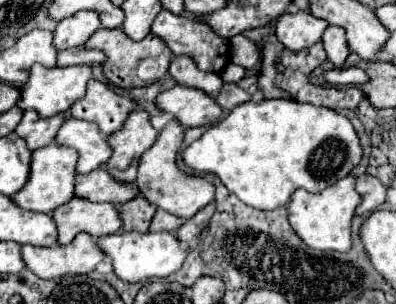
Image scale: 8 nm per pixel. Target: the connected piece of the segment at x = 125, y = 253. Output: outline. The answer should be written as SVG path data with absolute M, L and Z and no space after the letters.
M118 232L118 234L98 238L96 244L112 260L114 274L128 284L148 282L152 278L164 278L164 276L180 270L184 258L186 258L186 250L180 248L180 242L172 232L144 232L144 234Z

